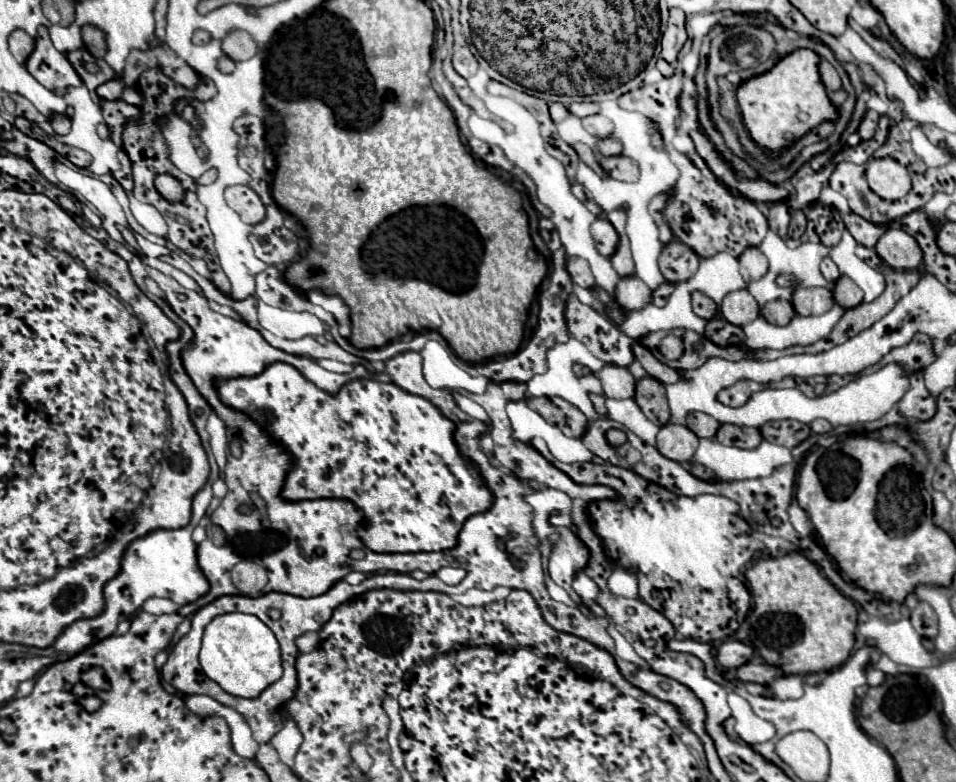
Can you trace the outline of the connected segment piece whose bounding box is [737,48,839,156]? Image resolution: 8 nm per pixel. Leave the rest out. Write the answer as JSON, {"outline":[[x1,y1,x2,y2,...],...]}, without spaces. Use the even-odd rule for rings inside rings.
{"outline":[[809,48,795,50,781,58,771,70,745,80,737,88,741,116,751,138,771,150,773,156,821,122,839,118,839,108,833,106,821,82,819,60,821,58]]}

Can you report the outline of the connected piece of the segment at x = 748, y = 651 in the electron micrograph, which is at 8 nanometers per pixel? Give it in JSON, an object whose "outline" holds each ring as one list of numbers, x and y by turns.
{"outline":[[727,640,715,650,717,662,725,668,739,668,749,660,753,660,753,656,755,656,755,650,749,644,739,640]]}

